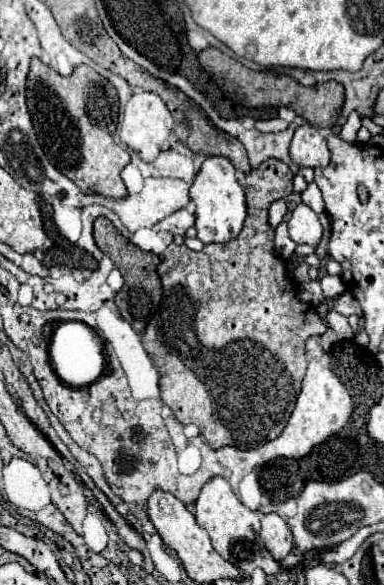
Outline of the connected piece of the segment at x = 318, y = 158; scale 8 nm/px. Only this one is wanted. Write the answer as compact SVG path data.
M308 123L300 125L292 137L290 159L300 167L326 167L330 161L330 149L324 133Z

